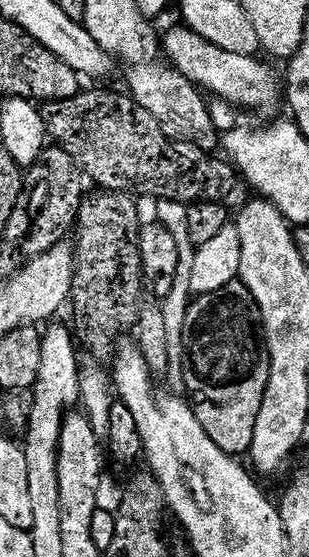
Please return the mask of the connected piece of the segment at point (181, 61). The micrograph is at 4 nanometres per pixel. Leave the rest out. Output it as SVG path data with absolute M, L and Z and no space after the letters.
M177 26L164 36L165 59L169 67L175 68L181 76L198 85L211 97L219 96L230 104L239 104L242 108L250 108L259 104L262 108L270 108L280 100L280 80L274 77L274 72L266 64L261 64L261 59L240 54L228 54L216 46L212 46L195 32L185 26Z

